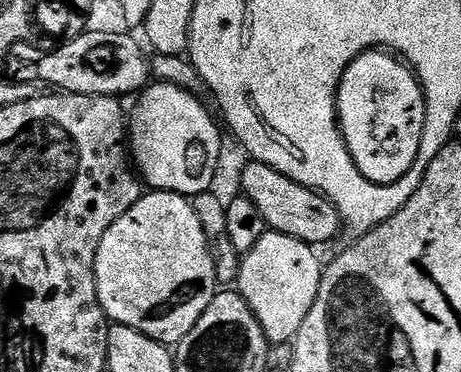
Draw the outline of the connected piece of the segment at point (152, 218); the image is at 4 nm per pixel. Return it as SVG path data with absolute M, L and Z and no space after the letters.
M164 190L144 193L101 236L95 283L101 308L112 323L137 328L168 348L185 340L217 293L213 256L190 201Z

